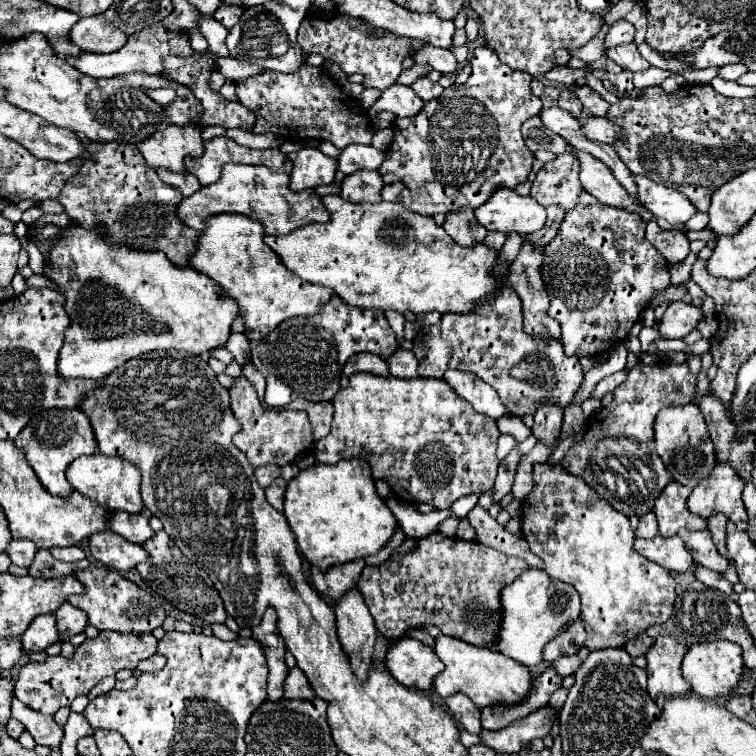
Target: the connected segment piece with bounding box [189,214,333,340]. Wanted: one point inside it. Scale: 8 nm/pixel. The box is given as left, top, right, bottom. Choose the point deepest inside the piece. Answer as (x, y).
(231, 251)

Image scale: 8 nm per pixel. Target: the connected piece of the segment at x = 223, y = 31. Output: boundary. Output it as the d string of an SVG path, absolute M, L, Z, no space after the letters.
M201 16L199 18L199 32L201 36L207 40L209 50L217 56L225 56L225 36L227 36L227 28L217 24L217 20Z

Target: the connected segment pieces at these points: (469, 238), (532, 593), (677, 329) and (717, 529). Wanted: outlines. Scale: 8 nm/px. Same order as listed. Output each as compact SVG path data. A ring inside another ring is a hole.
M465 208L465 212L451 212L445 218L443 228L459 246L475 246L487 236L485 228L477 224L477 218L471 208Z
M525 568L525 572L515 578L511 584L507 584L503 590L501 590L501 626L499 626L499 634L495 636L495 642L493 642L493 648L499 650L501 654L517 660L519 664L523 666L537 666L541 664L541 654L543 654L543 648L547 642L551 642L557 634L561 634L561 630L575 622L579 618L579 596L577 596L577 590L573 590L569 584L561 584L559 580L553 580L549 578L545 572L541 572L539 568Z
M671 302L661 318L659 332L667 338L687 336L703 318L703 310L687 302Z
M721 514L711 516L711 518L707 520L707 528L709 528L711 534L713 534L713 542L715 542L715 546L717 546L719 552L729 560L729 564L733 564L733 560L729 558L727 548L725 548L725 524L727 524L727 518L721 516Z

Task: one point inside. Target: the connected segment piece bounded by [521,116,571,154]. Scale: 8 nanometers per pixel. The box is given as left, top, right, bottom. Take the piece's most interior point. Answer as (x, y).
(535, 137)

